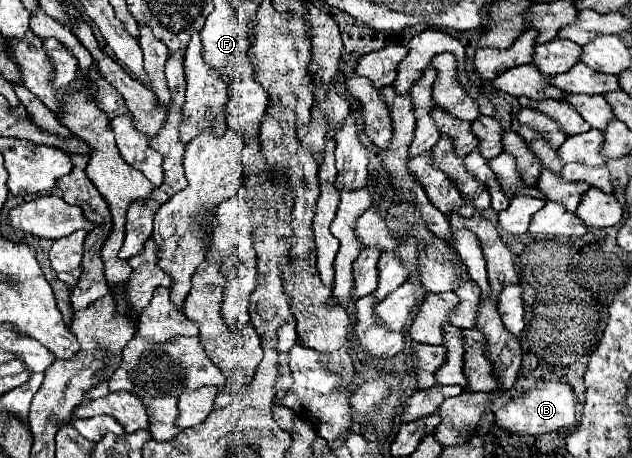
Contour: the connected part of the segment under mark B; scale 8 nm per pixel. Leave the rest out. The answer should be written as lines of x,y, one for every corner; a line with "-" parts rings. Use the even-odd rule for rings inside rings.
548,381
542,387
526,391
520,399
508,401
496,413
496,423
506,431
524,433
524,435
542,435
542,433
550,433
550,431
574,431
578,427
574,405
576,405
574,393
572,393
572,387
568,387
568,383
-
570,419
574,419
574,427
572,429
562,429
564,423
566,425
570,423

